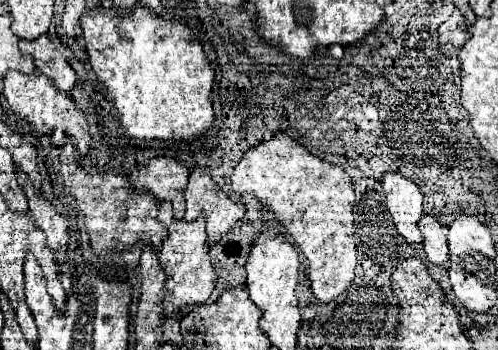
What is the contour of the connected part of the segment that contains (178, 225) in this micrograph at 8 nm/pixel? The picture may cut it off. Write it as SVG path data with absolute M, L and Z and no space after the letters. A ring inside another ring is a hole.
M171 202L159 204L159 220L169 228L169 236L159 250L159 260L161 260L163 270L167 274L165 312L177 312L185 306L207 302L213 288L215 288L217 274L215 274L213 264L211 264L211 256L209 256L211 246L207 244L207 232L205 232L203 220L193 220L193 222L175 220ZM177 284L179 284L179 288L177 288Z

